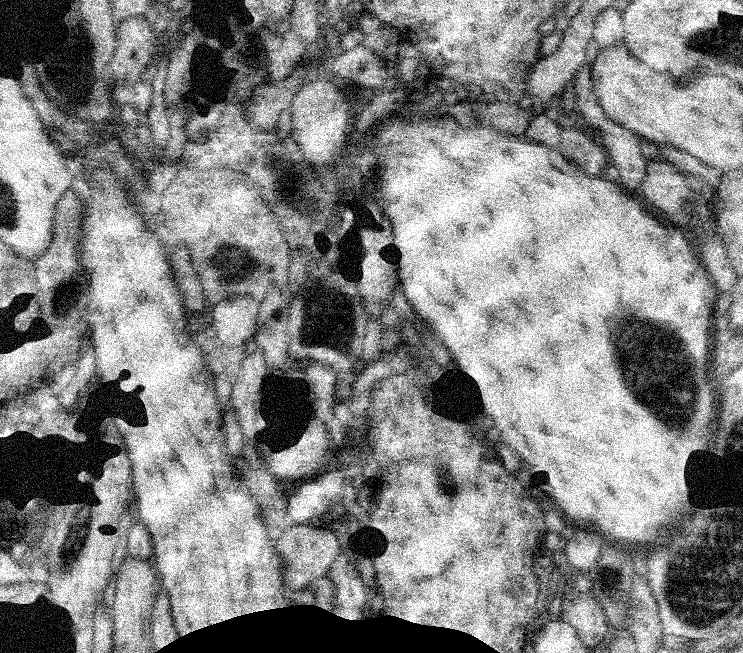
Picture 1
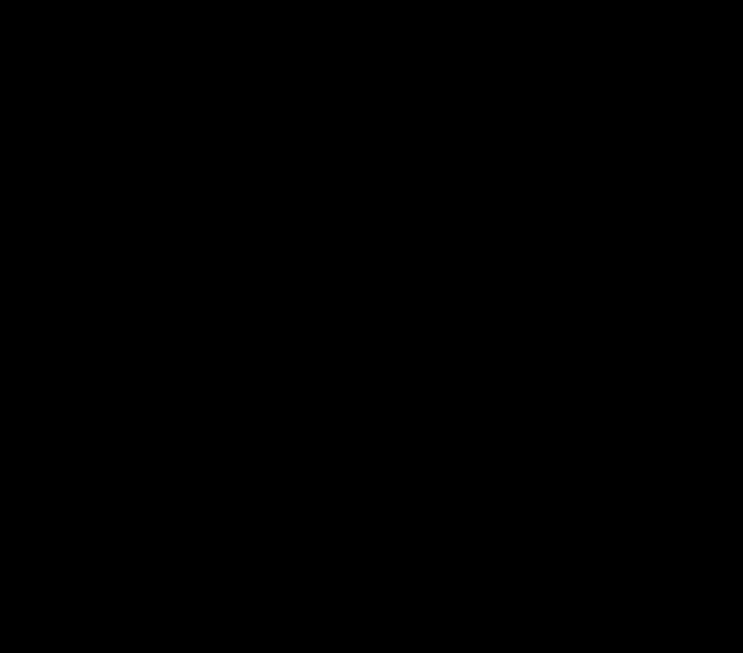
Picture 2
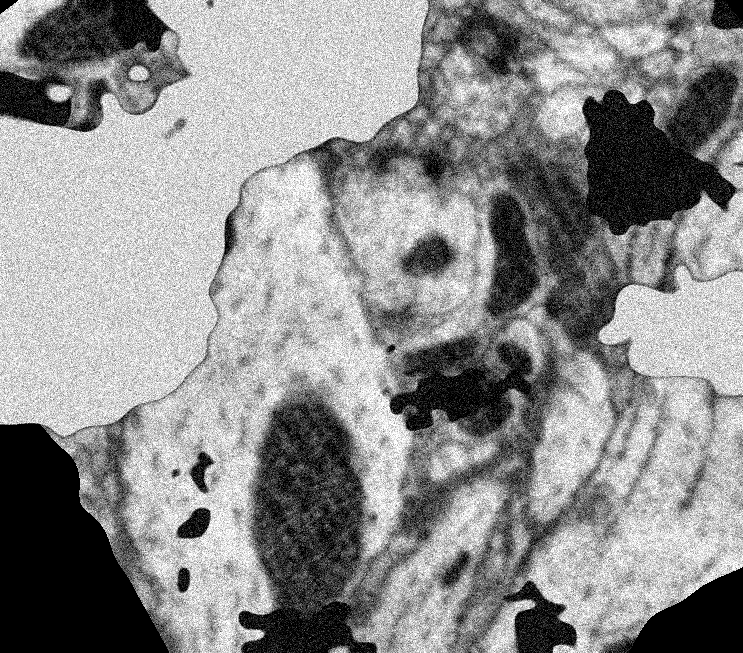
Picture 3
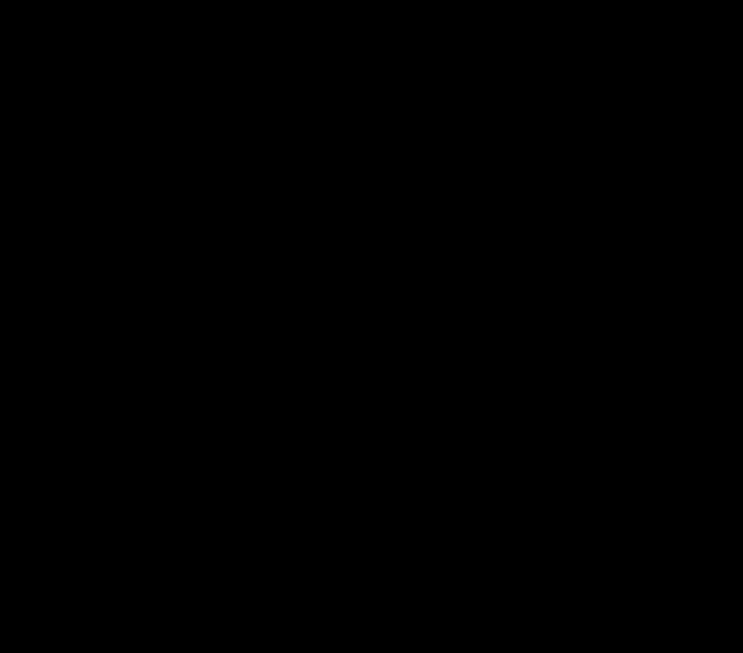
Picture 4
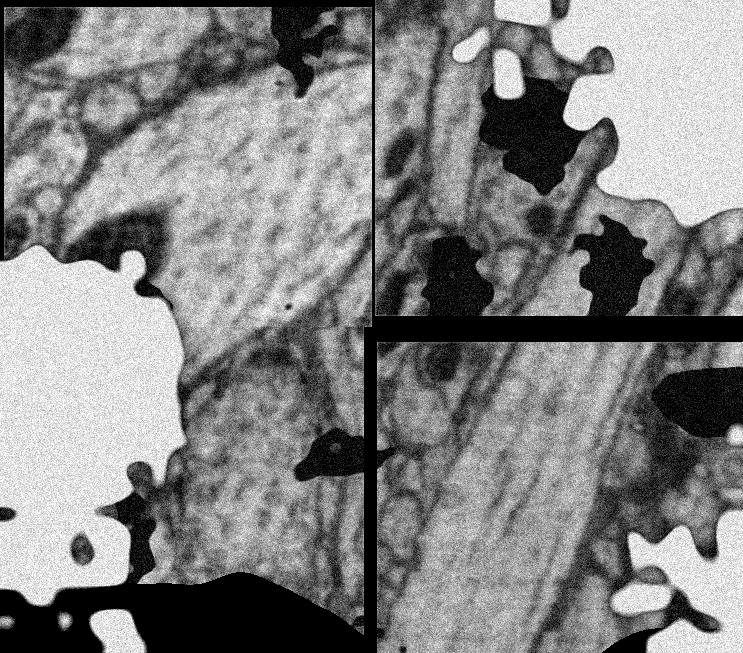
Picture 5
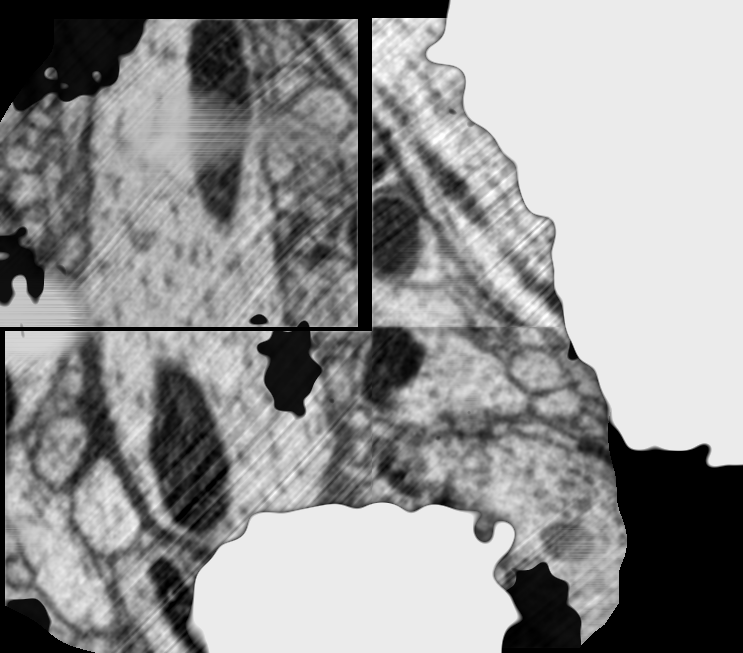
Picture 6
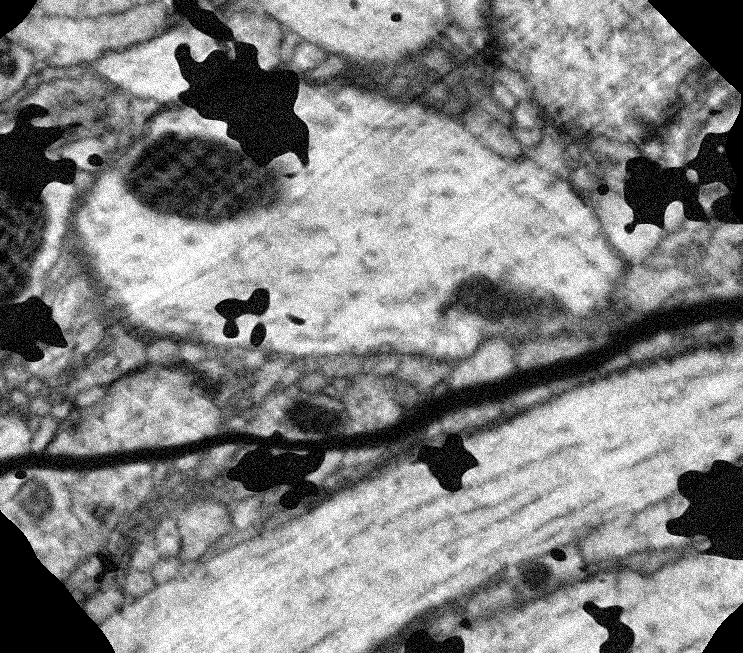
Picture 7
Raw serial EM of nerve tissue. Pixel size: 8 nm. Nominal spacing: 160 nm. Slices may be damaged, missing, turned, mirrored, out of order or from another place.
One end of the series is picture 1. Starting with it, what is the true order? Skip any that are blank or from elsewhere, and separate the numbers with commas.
1, 5, 7, 6, 3

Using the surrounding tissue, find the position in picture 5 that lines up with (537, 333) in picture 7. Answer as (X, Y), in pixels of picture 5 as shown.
(471, 117)

